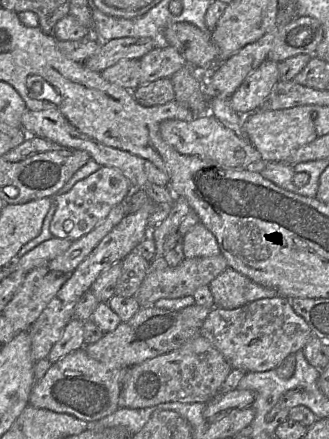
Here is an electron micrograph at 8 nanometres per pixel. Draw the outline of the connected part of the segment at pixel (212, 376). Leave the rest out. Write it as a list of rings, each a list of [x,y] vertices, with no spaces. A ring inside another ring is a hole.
[[[197,336],[180,348],[129,367],[122,384],[120,407],[141,409],[161,403],[207,403],[220,394],[232,367],[204,337]]]

